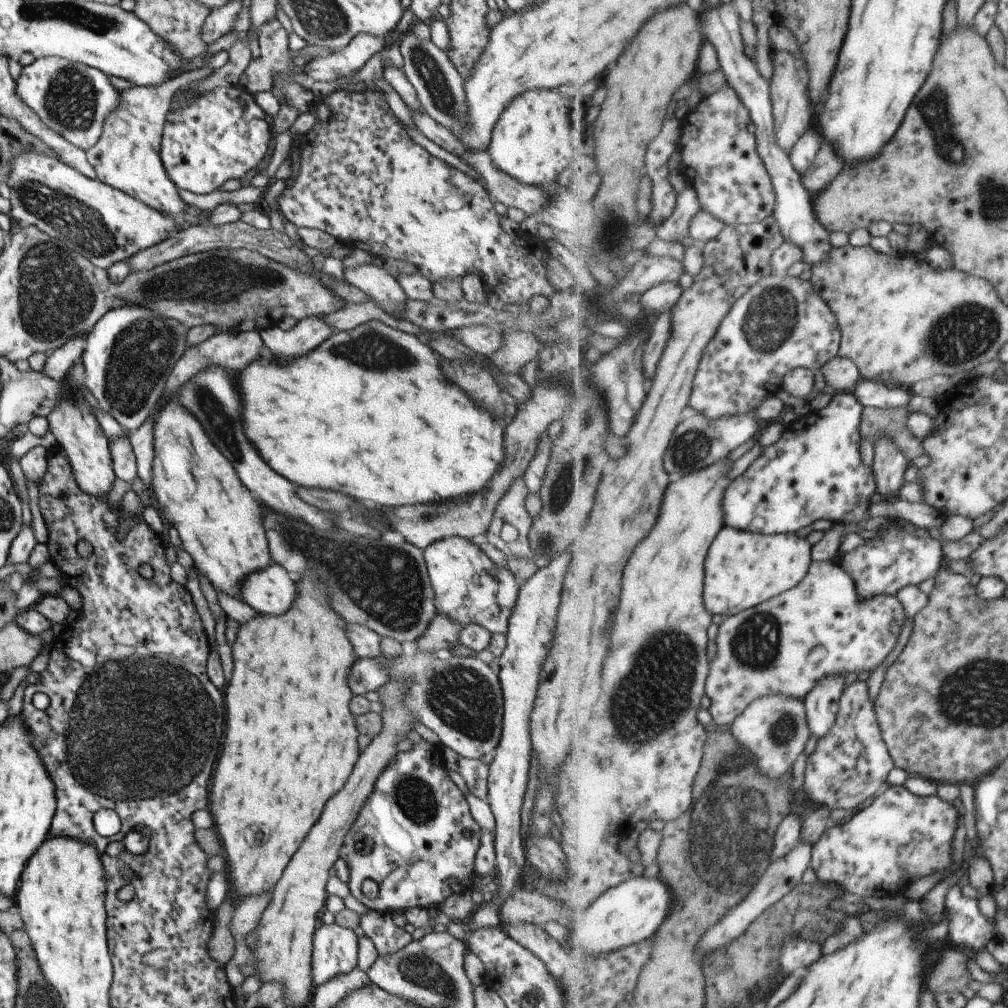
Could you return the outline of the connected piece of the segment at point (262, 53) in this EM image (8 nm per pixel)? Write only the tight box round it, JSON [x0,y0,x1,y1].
[238,18,297,93]

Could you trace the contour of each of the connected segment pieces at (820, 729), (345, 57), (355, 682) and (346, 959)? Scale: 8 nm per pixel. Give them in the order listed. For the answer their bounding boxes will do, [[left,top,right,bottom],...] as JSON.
[[805,675,847,738],[301,34,385,86],[347,657,387,695],[310,924,358,988]]

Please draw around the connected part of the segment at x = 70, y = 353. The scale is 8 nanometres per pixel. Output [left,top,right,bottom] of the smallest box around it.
[40,336,83,380]

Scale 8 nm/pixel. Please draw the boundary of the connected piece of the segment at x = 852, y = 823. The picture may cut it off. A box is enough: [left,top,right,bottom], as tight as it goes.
[811,784,959,898]

